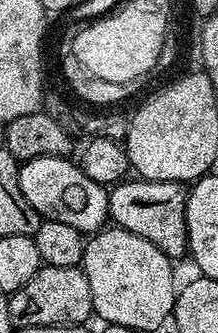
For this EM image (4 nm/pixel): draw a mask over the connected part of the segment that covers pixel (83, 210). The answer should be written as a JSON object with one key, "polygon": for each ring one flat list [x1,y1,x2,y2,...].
{"polygon":[[68,156,32,158,21,165,18,184,22,188,22,196,26,196,41,219,70,224,70,228,78,228,81,234,91,236,105,229,109,221,108,190,90,180,83,168,77,163,75,166,72,160]]}

